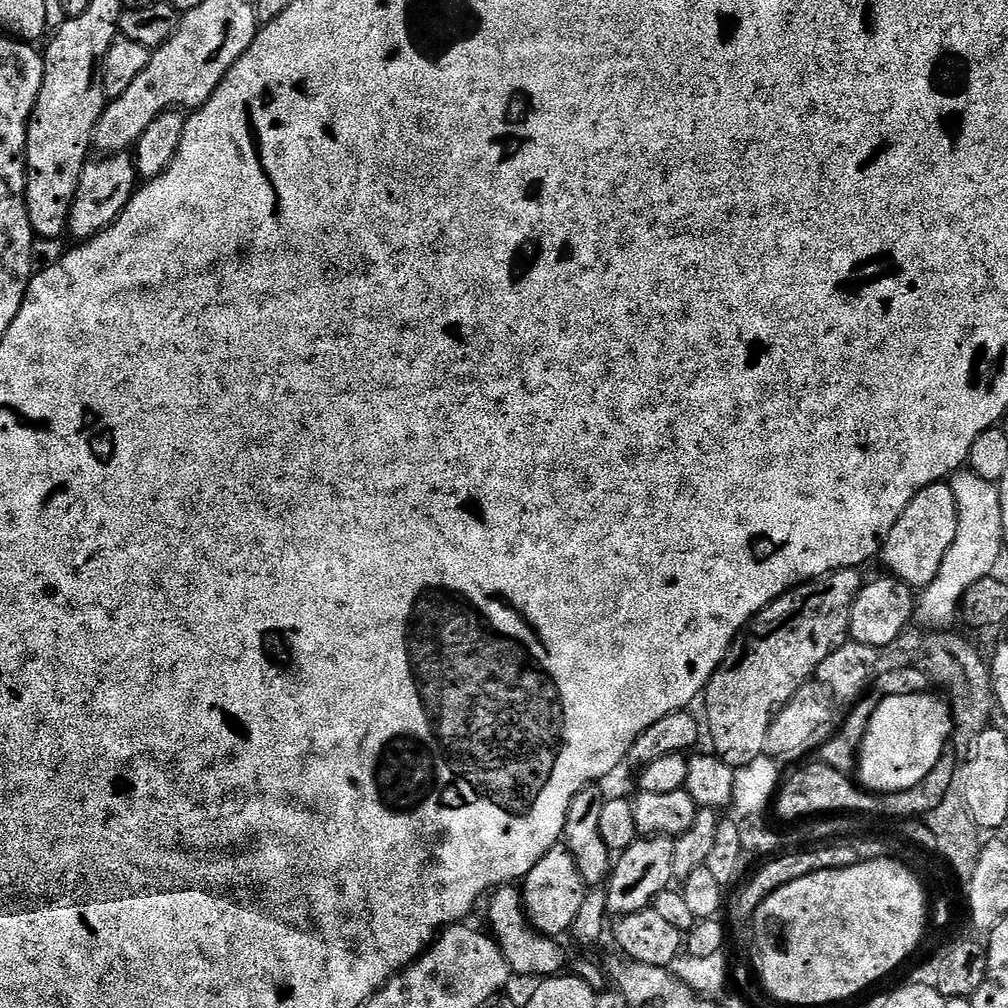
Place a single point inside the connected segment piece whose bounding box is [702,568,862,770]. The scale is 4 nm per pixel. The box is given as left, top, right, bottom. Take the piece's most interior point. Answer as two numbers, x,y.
779,650

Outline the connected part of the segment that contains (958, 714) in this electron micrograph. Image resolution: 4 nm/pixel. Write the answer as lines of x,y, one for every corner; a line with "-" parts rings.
909,630
902,633
897,640
894,642
890,642
890,646
886,646
885,648
879,649
879,656
877,658
877,666
876,672
889,672
890,670
898,670
899,668
917,668
918,670
922,670
922,674
926,674
929,676
933,681
941,680
944,683
946,689
948,689
949,696
948,700
950,703
950,707
952,709
952,716
953,716
953,725
955,726
957,735
964,736
963,738
971,738
973,736
977,736
977,734
981,733
982,730
989,727
991,725
992,712
994,716
994,709
996,708
996,700
992,697
992,674
989,668
989,665
986,663
985,657
984,660
982,657
979,656
978,653
972,649
972,644
968,640
963,640
962,637
956,633
956,630

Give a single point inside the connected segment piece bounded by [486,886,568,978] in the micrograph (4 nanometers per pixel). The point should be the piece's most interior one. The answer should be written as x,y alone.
529,953

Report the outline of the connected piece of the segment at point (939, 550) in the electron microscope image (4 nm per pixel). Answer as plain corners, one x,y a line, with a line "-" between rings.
941,482
926,486
921,492
914,494
910,506
902,510
902,518
894,522
894,530
890,530
886,538
882,549
882,561
888,567
885,569
903,584
909,584
913,590
923,590
930,582
934,582
934,574
938,574
938,566
942,566
942,558
946,558
946,550
950,550
954,542
954,534
958,534
958,510
951,483

